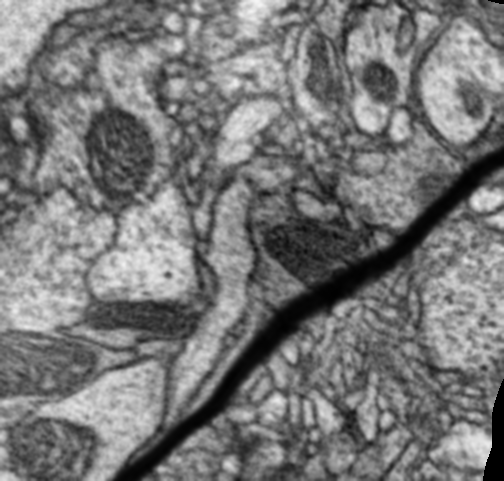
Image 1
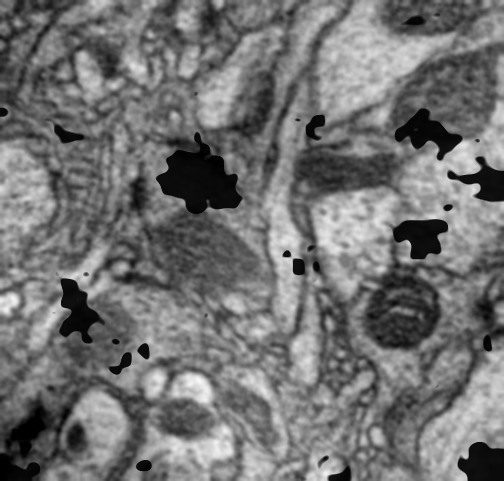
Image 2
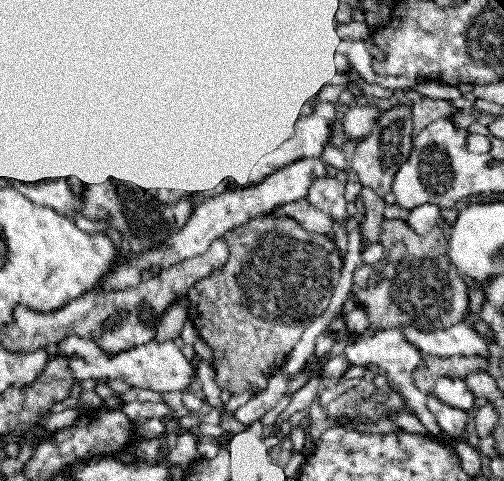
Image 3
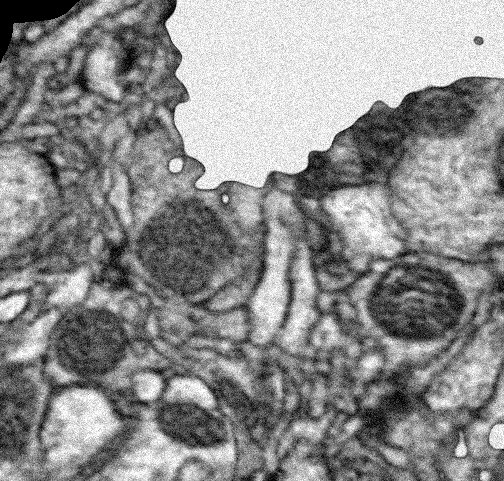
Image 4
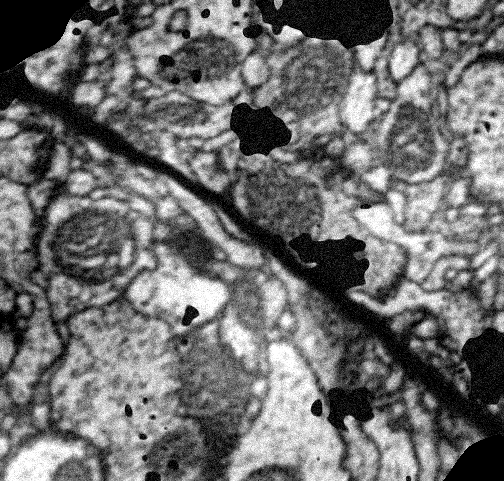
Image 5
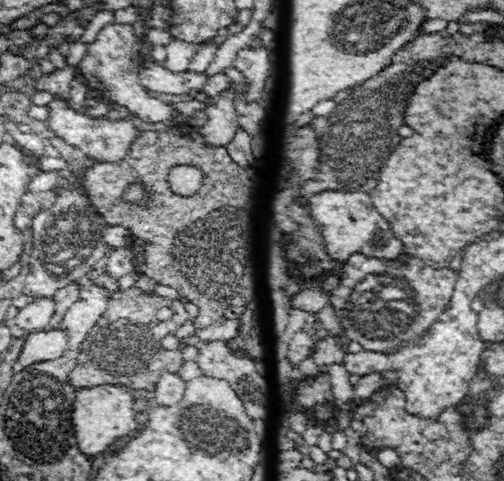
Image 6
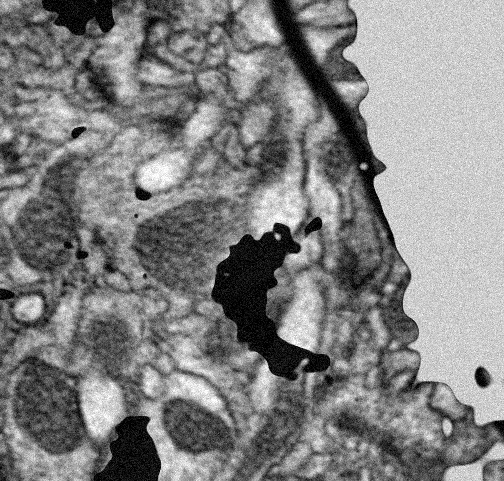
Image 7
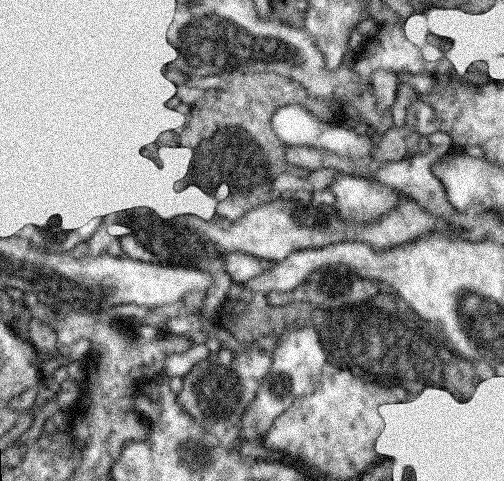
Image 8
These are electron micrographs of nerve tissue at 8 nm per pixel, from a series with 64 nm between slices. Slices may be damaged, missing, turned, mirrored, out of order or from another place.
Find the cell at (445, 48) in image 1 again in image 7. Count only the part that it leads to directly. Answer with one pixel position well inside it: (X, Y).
(103, 405)

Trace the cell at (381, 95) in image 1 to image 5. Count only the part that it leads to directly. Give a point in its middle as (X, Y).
(203, 59)

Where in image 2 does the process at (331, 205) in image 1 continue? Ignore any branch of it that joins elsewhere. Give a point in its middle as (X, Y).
(239, 304)

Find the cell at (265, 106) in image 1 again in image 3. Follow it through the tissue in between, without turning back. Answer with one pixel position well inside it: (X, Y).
(309, 135)

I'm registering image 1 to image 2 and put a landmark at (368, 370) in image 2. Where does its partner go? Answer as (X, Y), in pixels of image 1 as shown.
(166, 98)

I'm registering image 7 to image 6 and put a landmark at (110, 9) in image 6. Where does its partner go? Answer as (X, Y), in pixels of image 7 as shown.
(121, 2)

